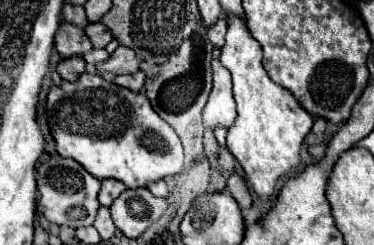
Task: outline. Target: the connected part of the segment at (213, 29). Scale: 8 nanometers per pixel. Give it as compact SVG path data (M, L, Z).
M221 17L215 25L211 25L209 27L209 39L211 39L211 43L213 43L213 47L223 47L225 45L225 33L227 33L227 29L225 29L225 25L227 25L227 21L225 21L225 17Z

